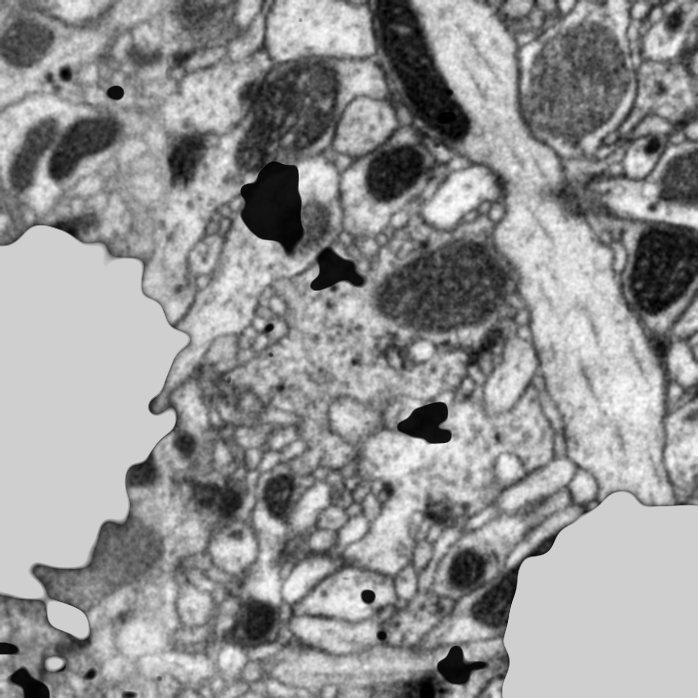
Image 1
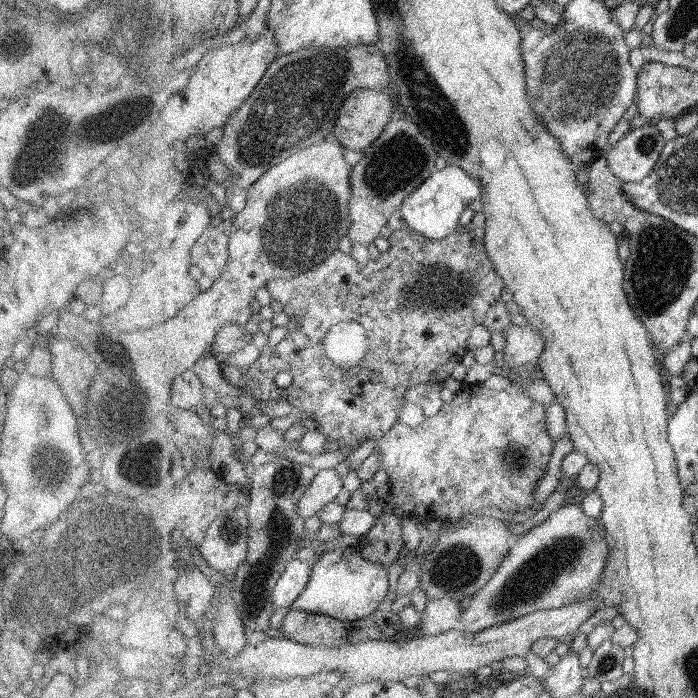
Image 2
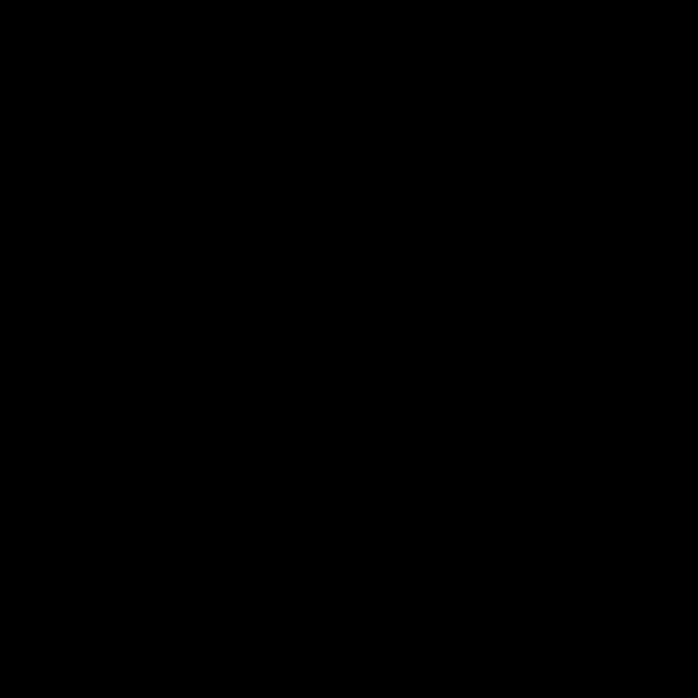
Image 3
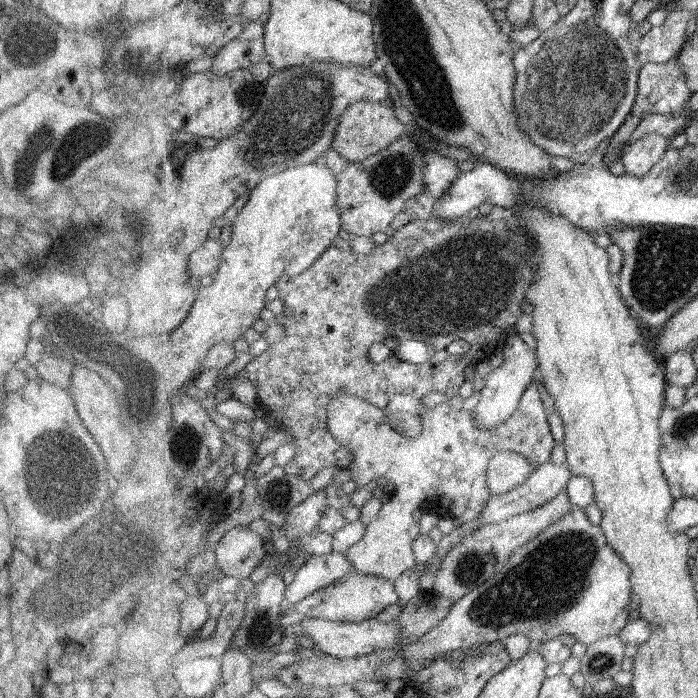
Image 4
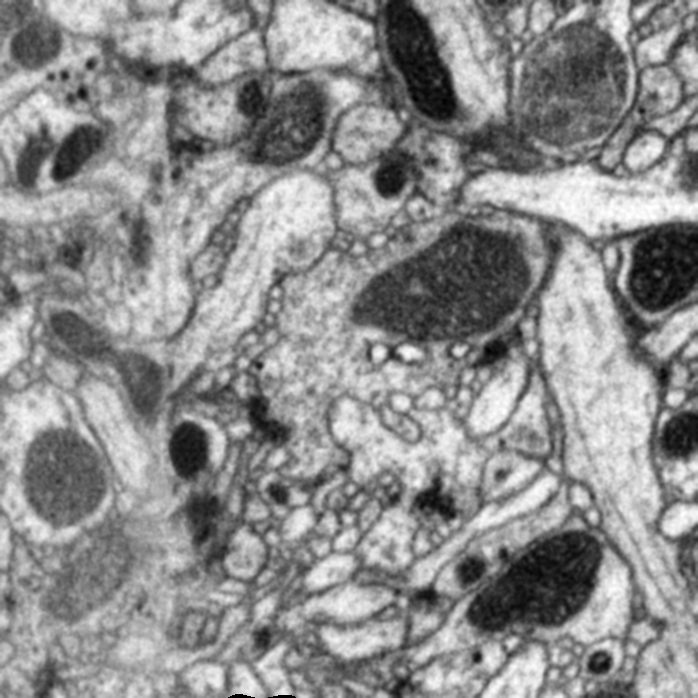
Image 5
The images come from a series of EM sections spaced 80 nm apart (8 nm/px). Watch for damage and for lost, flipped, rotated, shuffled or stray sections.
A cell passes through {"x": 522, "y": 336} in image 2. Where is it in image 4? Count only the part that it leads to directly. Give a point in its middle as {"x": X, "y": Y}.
{"x": 503, "y": 391}

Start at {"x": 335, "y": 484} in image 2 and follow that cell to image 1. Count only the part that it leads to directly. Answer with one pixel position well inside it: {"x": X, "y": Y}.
{"x": 316, "y": 501}

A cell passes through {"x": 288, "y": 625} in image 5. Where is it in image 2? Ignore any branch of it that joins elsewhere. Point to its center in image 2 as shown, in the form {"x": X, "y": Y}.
{"x": 344, "y": 585}

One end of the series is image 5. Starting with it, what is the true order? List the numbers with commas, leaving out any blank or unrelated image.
5, 4, 1, 2

